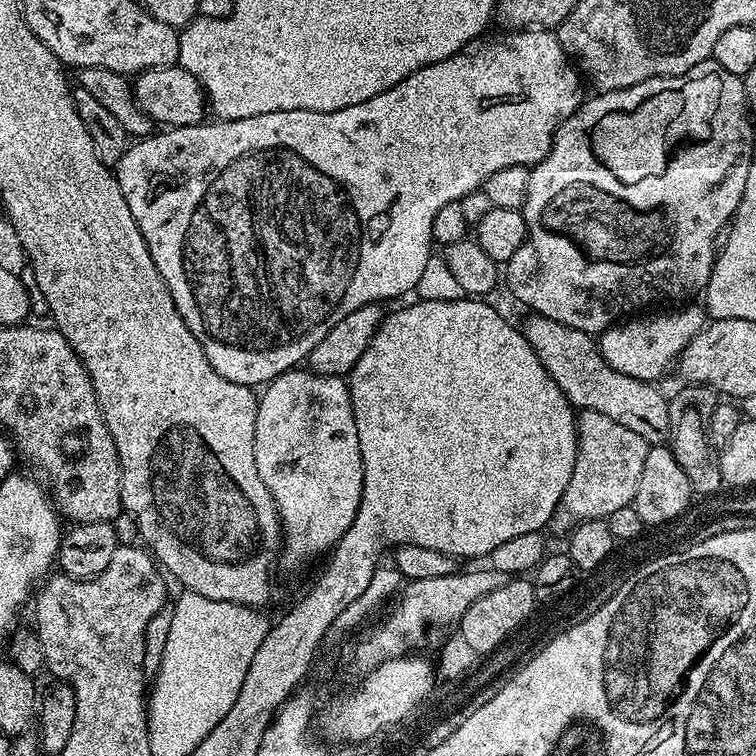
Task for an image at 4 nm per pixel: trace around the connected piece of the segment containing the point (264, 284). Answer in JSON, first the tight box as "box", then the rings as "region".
{"box":[114,26,582,386],"region":[[[533,26],[527,30],[508,30],[503,34],[505,36],[492,36],[489,40],[477,38],[472,43],[467,44],[464,51],[456,52],[442,62],[434,62],[430,66],[410,74],[410,78],[398,82],[398,86],[390,86],[390,90],[382,90],[382,94],[374,94],[374,98],[366,98],[366,102],[358,102],[358,106],[346,106],[346,110],[334,110],[333,112],[278,110],[270,114],[258,114],[257,116],[238,118],[237,120],[213,119],[212,124],[201,122],[194,125],[169,127],[167,130],[157,131],[153,135],[129,143],[126,154],[122,154],[120,161],[114,165],[116,181],[122,190],[122,198],[126,198],[126,206],[130,206],[130,214],[134,214],[134,222],[138,222],[138,230],[142,230],[142,238],[146,238],[146,246],[154,258],[154,266],[158,266],[158,274],[162,274],[162,278],[166,282],[166,286],[174,298],[174,306],[178,306],[178,314],[182,314],[186,326],[190,326],[194,338],[198,338],[198,342],[204,347],[204,353],[210,362],[210,366],[214,366],[214,370],[218,370],[218,374],[222,374],[222,378],[249,386],[267,385],[268,381],[273,380],[275,376],[281,376],[283,372],[291,372],[293,368],[303,365],[309,354],[314,350],[314,346],[318,346],[318,342],[322,342],[322,338],[326,338],[326,334],[330,334],[330,330],[334,330],[334,326],[338,326],[338,322],[342,322],[342,318],[346,318],[346,314],[358,310],[358,306],[380,304],[385,302],[384,300],[394,299],[395,296],[404,296],[407,292],[409,294],[415,293],[418,286],[418,277],[422,275],[422,269],[426,266],[429,255],[434,248],[432,227],[438,210],[442,210],[442,206],[446,206],[450,202],[460,201],[471,192],[481,191],[486,178],[490,178],[490,174],[498,174],[498,170],[506,170],[506,166],[531,166],[542,158],[546,158],[546,154],[552,145],[552,139],[556,137],[561,122],[570,118],[580,109],[582,103],[582,95],[580,96],[581,73],[562,50],[555,31],[541,30],[539,27]]]}

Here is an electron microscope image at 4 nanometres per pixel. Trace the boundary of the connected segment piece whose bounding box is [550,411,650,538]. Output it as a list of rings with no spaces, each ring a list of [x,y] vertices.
[[[581,411],[576,417],[577,453],[574,474],[562,494],[560,507],[554,510],[550,521],[550,532],[564,538],[581,520],[602,520],[614,514],[614,510],[629,507],[638,490],[638,481],[642,479],[642,466],[646,463],[649,447],[646,441],[638,438],[638,434],[634,434],[634,430],[629,430],[627,426],[614,422],[614,418],[606,418],[606,414],[597,412]]]

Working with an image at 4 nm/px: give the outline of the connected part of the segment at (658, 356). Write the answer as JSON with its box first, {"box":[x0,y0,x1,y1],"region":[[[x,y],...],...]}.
{"box":[598,306,706,382],"region":[[[680,306],[677,312],[660,312],[657,316],[648,316],[652,314],[636,314],[631,318],[625,319],[623,322],[617,322],[611,328],[607,328],[605,332],[599,333],[598,347],[602,358],[614,370],[618,370],[622,374],[626,374],[630,378],[638,378],[639,380],[647,380],[649,382],[659,381],[659,376],[664,376],[668,372],[668,367],[675,365],[680,359],[682,350],[686,350],[686,346],[691,342],[698,333],[704,329],[706,323],[706,312],[703,307],[700,308],[684,308],[688,306]]]}

